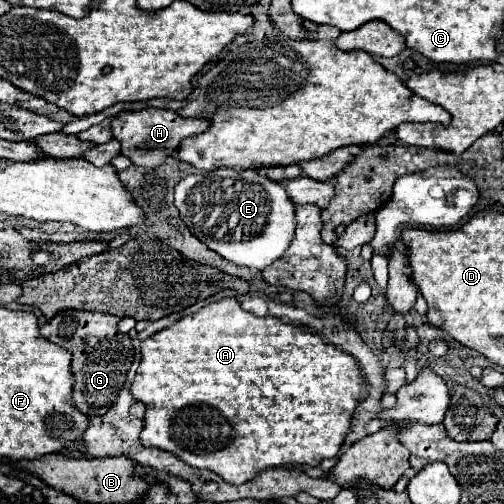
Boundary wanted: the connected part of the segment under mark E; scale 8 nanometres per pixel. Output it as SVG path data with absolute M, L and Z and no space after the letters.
M218 168L212 172L200 172L182 178L174 188L174 206L180 210L180 218L190 228L190 232L202 240L210 250L218 252L228 262L246 268L268 268L272 266L290 246L296 228L296 204L288 200L284 186L276 180L270 180L260 170L234 170Z

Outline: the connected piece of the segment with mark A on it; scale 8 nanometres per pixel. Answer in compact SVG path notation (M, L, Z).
M224 298L218 302L212 302L198 310L196 314L184 316L174 326L164 328L156 332L154 336L146 338L142 342L142 362L136 372L136 378L130 388L132 396L146 404L146 416L144 416L144 430L140 434L140 440L144 446L156 446L160 450L172 452L180 460L184 460L192 468L206 468L216 472L224 482L228 484L246 484L250 482L258 472L274 466L296 466L296 464L310 464L318 466L324 458L338 456L348 432L350 422L356 406L368 396L368 382L364 378L364 372L356 358L328 342L322 340L320 334L302 330L302 326L294 326L290 322L284 322L274 316L254 316L246 310L242 310L240 302L236 298Z

